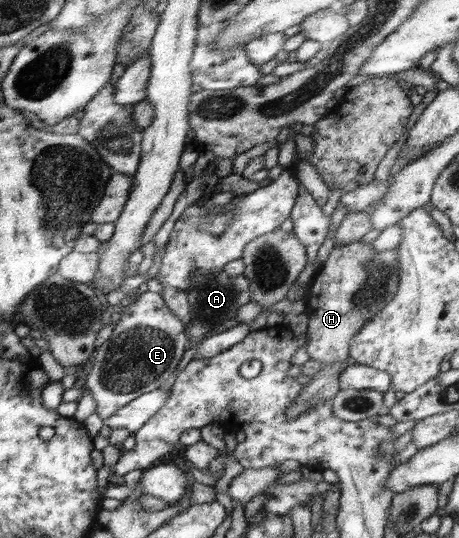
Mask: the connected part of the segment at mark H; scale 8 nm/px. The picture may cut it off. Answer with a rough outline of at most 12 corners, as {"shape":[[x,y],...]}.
{"shape":[[337,243],[303,297],[323,371],[286,410],[339,393],[349,347],[398,289],[398,250]]}

